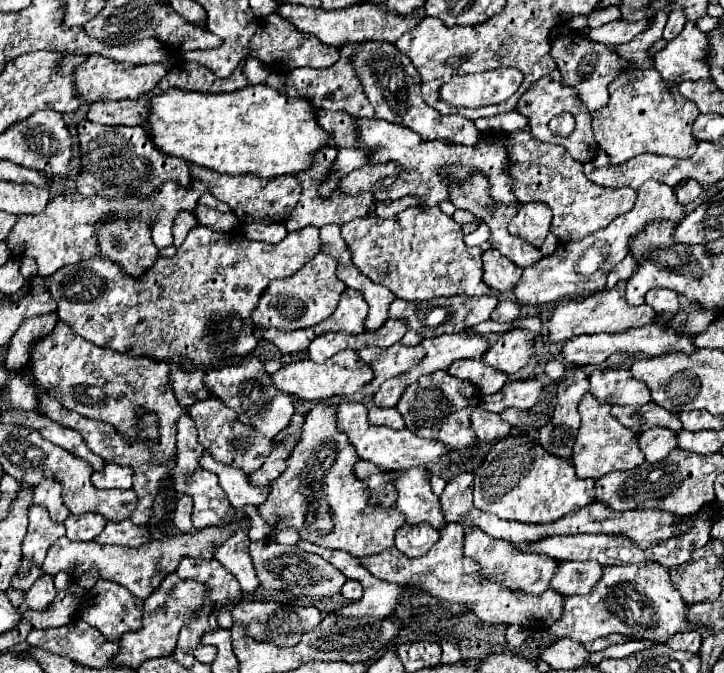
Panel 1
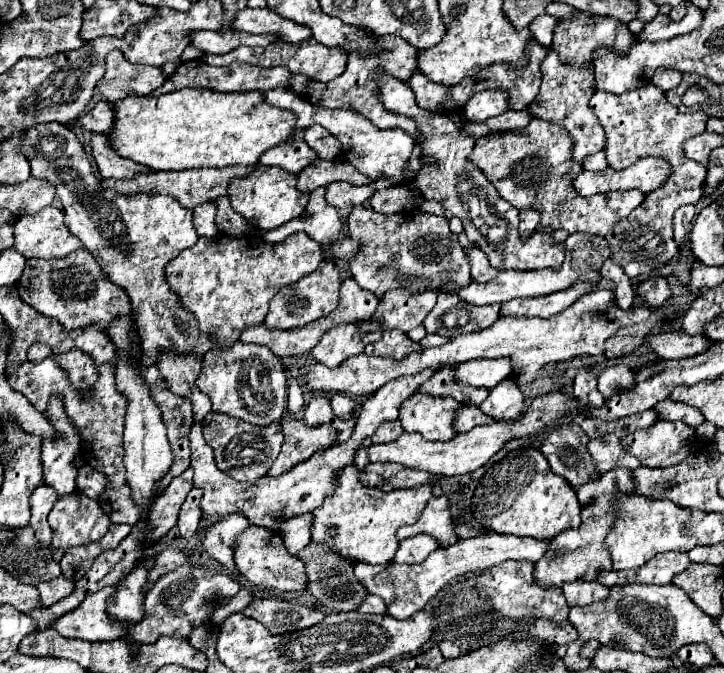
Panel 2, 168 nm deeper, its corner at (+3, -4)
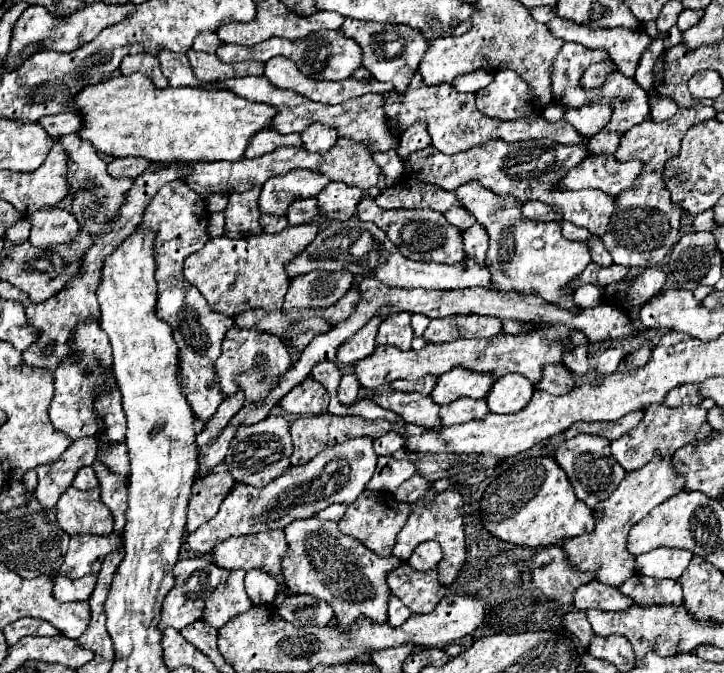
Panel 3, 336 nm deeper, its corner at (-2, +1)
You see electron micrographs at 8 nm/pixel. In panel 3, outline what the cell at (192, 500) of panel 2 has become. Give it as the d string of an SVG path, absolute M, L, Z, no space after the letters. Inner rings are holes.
M225 462L217 464L211 472L197 478L193 484L193 496L187 512L187 530L197 530L203 522L211 520L219 512L221 500L229 494L235 480L229 474Z

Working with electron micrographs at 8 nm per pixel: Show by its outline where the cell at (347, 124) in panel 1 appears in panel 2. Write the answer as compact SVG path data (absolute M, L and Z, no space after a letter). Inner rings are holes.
M312 125L304 131L304 141L318 153L320 159L332 159L342 153L340 141L332 137L332 133L324 131L322 125Z

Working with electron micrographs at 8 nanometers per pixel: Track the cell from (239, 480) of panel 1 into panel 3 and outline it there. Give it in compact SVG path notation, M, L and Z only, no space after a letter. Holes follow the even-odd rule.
M353 438L325 452L317 454L311 462L303 466L291 466L289 472L267 484L265 488L253 488L245 484L235 484L235 488L225 496L219 512L209 522L201 524L195 532L187 536L191 550L207 554L221 540L231 536L245 536L257 532L279 530L299 518L311 518L319 510L331 506L333 502L351 504L365 490L377 466L377 454L373 452L373 440Z

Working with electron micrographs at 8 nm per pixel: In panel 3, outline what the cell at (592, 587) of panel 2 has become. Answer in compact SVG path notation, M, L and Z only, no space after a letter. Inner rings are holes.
M597 580L579 586L577 592L575 592L573 602L579 610L597 608L597 610L605 610L605 612L625 612L633 604L633 600L629 600L617 588L605 586Z

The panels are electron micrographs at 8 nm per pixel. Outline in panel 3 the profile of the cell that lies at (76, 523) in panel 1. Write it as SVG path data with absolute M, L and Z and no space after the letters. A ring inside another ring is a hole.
M67 488L57 502L57 522L59 526L73 534L111 534L113 516L109 508L101 502L101 490L77 492L77 488Z

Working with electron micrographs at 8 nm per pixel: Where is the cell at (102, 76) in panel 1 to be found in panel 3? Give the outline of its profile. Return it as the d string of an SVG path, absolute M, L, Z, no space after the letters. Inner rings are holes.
M141 52L141 54L135 54L135 56L125 56L119 70L121 70L121 74L125 74L125 76L129 76L129 74L133 74L133 72L141 72L141 74L149 76L157 88L169 86L167 78L161 74L157 56L153 56L153 54L149 54L149 52Z

